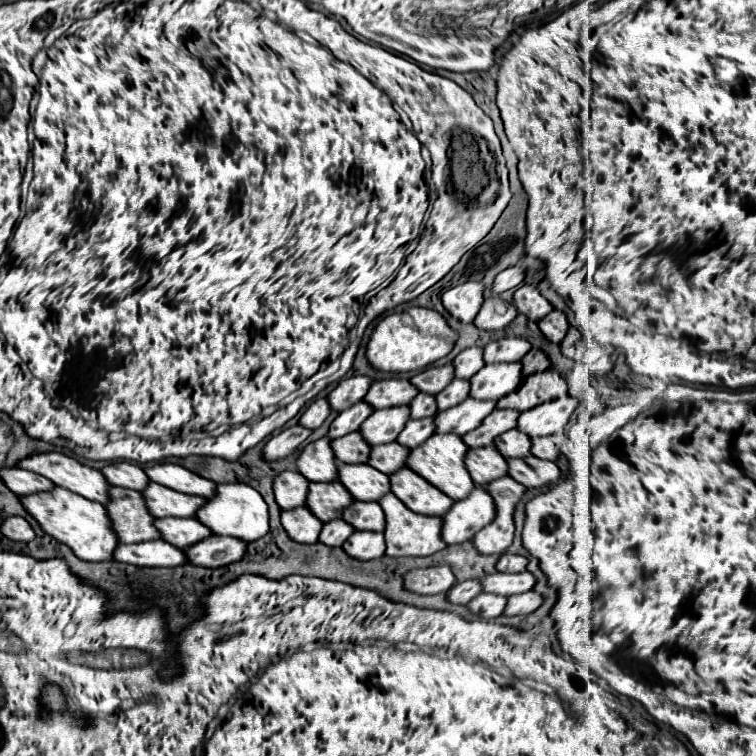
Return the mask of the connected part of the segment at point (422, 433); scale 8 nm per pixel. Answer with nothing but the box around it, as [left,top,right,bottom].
[397,416,435,448]

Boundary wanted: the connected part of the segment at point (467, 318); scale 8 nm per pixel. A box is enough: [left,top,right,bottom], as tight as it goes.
[441,282,483,322]

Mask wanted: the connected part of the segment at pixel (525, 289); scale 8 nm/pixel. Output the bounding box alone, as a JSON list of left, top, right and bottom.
[515,284,553,322]

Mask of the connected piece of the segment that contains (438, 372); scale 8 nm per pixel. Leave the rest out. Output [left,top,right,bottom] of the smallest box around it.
[411,362,455,394]

